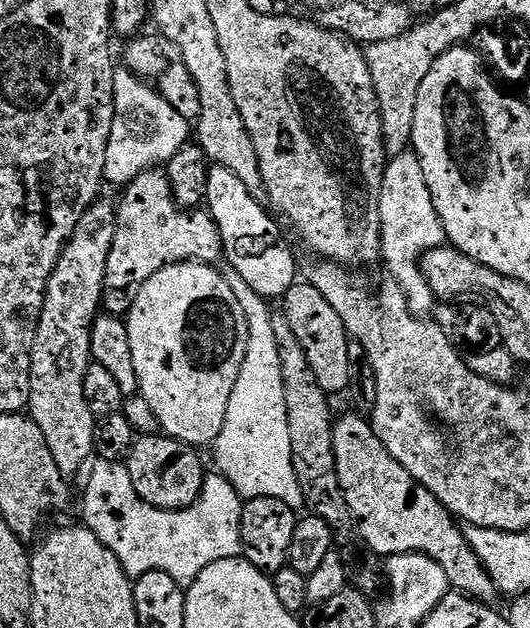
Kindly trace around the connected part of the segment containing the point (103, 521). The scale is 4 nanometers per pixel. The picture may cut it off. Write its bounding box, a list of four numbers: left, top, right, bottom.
[81,458,243,589]

